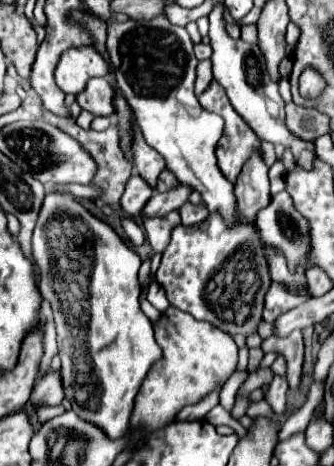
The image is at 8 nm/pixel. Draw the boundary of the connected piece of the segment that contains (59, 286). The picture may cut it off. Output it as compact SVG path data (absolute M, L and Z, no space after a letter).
M50 191L42 203L32 235L32 253L34 261L42 269L40 293L52 303L54 309L66 399L72 403L72 409L80 415L80 419L94 423L110 439L128 437L128 445L138 449L144 445L144 431L142 427L132 427L130 423L132 405L148 371L152 369L152 363L162 357L162 349L154 339L154 327L142 313L138 301L138 269L142 265L138 253L124 243L112 227L90 215L70 195L60 195L54 191Z

